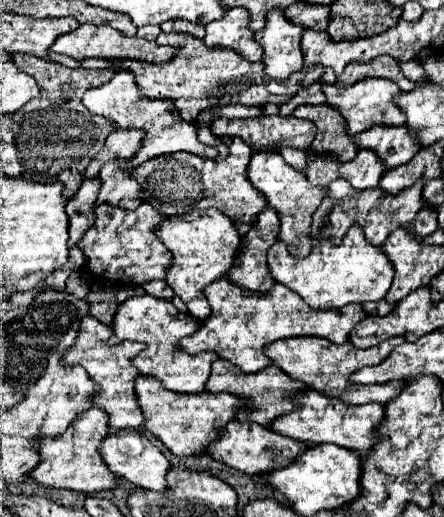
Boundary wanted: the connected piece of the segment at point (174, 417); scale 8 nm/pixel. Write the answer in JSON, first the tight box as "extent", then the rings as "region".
{"extent":[135,375,243,457],"region":[[[139,375],[135,379],[135,393],[145,415],[143,427],[177,457],[201,455],[207,443],[217,439],[219,429],[223,429],[227,421],[235,419],[235,411],[243,405],[243,399],[235,399],[235,395],[211,395],[207,391],[179,395],[175,391],[163,389],[157,379],[145,375]]]}

